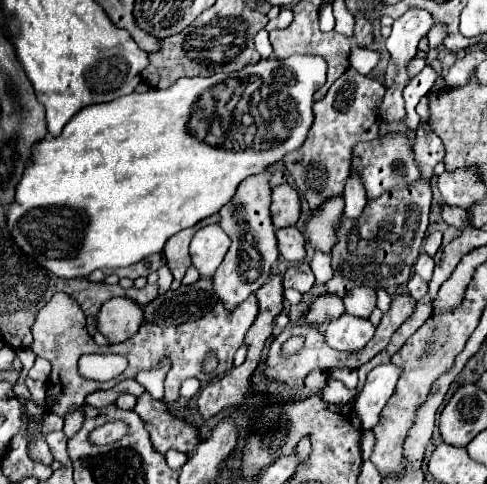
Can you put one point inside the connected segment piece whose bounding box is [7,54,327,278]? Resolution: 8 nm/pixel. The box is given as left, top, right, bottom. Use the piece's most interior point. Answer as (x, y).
(123, 177)

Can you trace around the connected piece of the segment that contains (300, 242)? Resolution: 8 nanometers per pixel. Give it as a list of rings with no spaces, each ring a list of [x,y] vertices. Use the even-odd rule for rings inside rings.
[[[295,226],[277,230],[277,242],[279,242],[279,252],[285,260],[303,262],[303,258],[305,258],[305,236]]]

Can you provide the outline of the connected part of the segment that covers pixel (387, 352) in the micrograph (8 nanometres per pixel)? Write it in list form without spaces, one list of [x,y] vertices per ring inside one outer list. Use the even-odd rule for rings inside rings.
[[[421,298],[417,304],[415,304],[415,310],[413,310],[413,314],[395,330],[395,334],[391,336],[391,342],[387,344],[387,348],[385,350],[381,350],[371,362],[367,362],[367,364],[363,364],[357,372],[359,372],[359,384],[357,384],[357,390],[361,390],[361,386],[363,386],[363,382],[365,382],[365,378],[367,378],[367,374],[375,368],[375,366],[379,366],[379,364],[385,364],[385,362],[389,362],[391,360],[391,356],[403,346],[403,342],[431,316],[431,312],[433,312],[433,300],[435,298]]]

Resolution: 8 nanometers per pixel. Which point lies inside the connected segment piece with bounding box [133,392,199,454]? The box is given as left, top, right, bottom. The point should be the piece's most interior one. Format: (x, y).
(166, 431)

